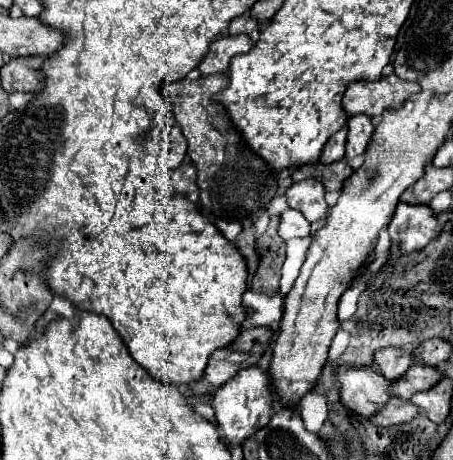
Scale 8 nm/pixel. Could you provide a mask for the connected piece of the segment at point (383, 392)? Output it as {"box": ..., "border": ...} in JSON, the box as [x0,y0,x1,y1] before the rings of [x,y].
{"box":[340,367,390,419],"border":[[[340,367],[340,401],[354,413],[370,419],[390,399],[390,379],[376,373],[372,367]]]}

